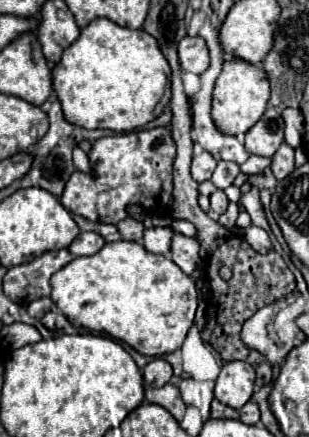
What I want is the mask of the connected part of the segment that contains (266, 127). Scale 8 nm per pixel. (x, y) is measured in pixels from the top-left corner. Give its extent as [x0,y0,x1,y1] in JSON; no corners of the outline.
[245,107,283,157]

